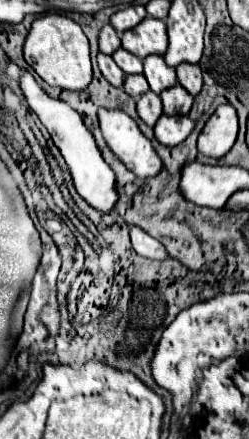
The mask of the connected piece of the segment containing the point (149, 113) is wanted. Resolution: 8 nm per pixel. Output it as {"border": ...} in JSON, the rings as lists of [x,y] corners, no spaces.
{"border":[[[153,91],[143,93],[143,95],[137,99],[137,113],[139,113],[139,117],[141,117],[147,125],[153,127],[153,125],[157,123],[159,115],[163,113],[163,109],[161,109],[161,99],[157,97],[157,93],[153,93]]]}

